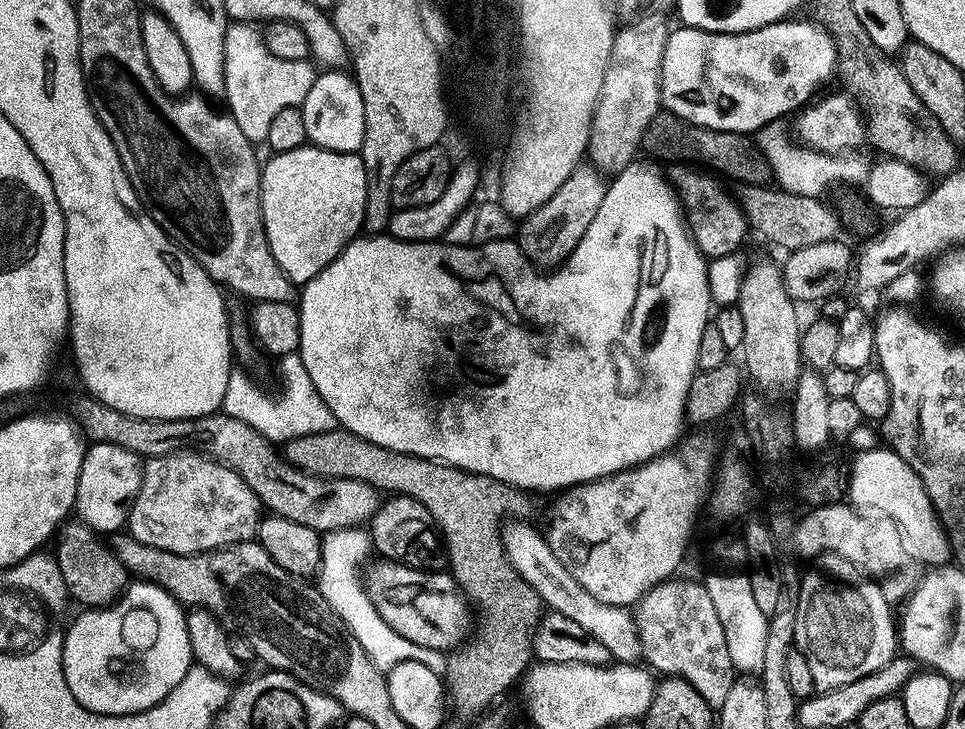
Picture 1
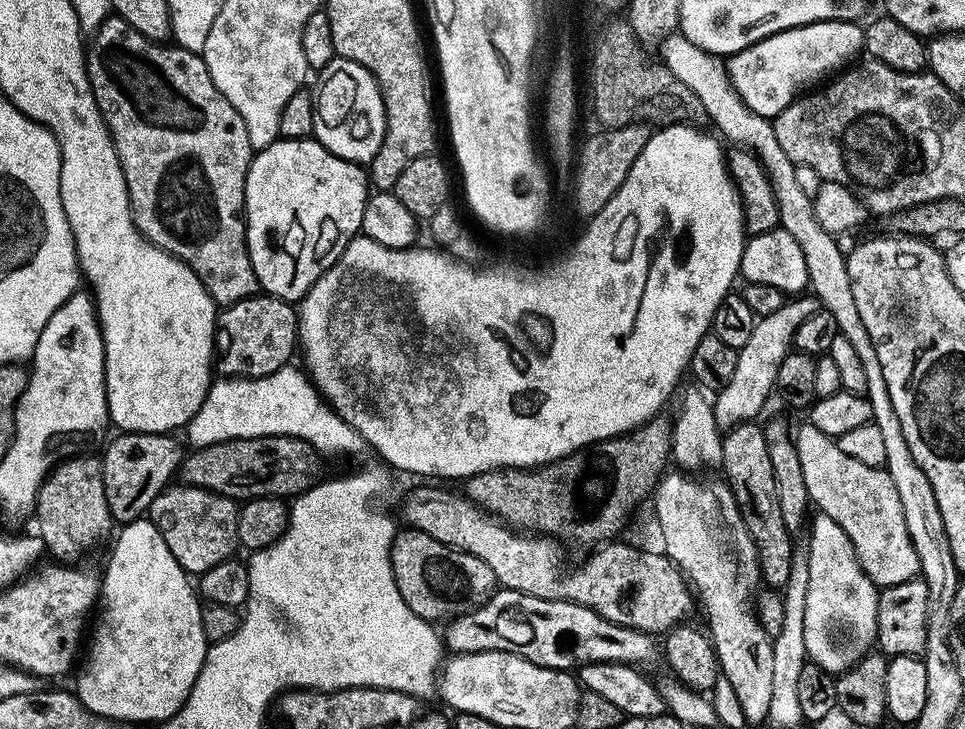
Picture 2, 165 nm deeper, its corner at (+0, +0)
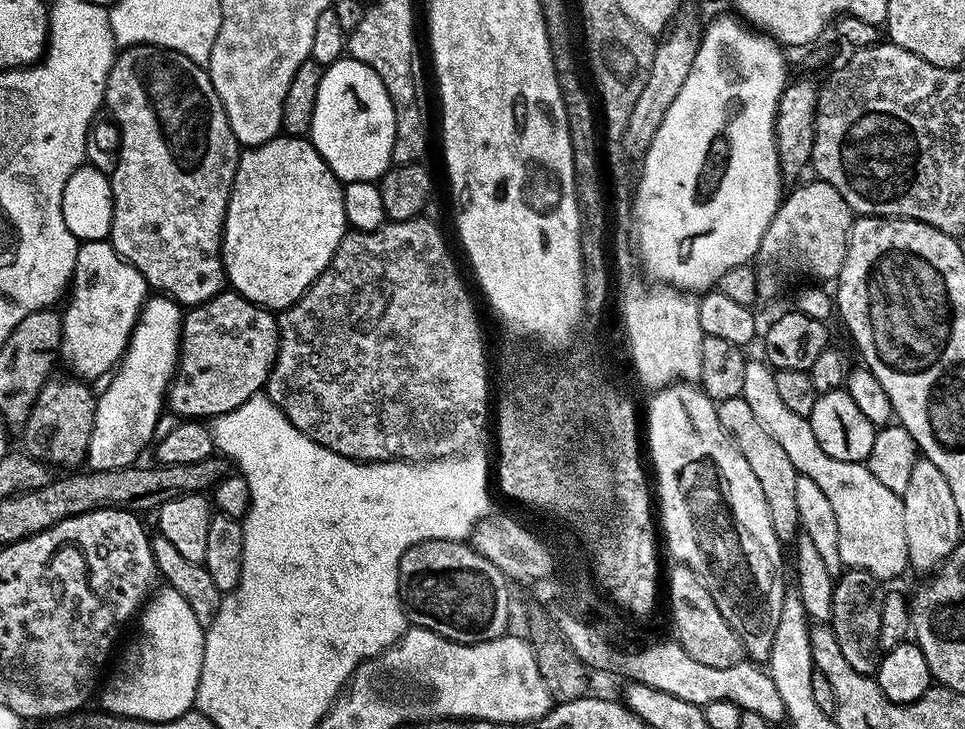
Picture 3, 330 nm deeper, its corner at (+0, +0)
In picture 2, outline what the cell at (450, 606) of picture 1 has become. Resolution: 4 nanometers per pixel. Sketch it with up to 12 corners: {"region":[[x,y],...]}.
{"region":[[501,587],[451,617],[453,653],[561,670],[644,666],[647,632],[565,598]]}

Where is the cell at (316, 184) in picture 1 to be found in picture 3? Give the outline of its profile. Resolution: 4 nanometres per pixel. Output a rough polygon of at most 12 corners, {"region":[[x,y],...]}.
{"region":[[311,139],[241,151],[222,241],[241,296],[289,308],[349,231]]}

